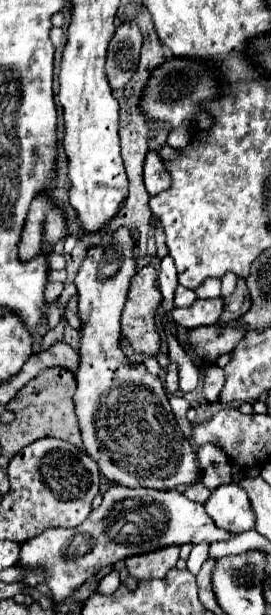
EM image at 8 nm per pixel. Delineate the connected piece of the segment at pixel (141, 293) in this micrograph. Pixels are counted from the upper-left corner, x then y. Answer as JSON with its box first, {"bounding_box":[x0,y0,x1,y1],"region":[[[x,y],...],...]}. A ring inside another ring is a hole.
{"bounding_box":[122,266,160,354],"region":[[[152,266],[138,268],[122,312],[122,336],[138,354],[158,354],[160,350],[160,336],[154,326],[160,300],[156,270]]]}

